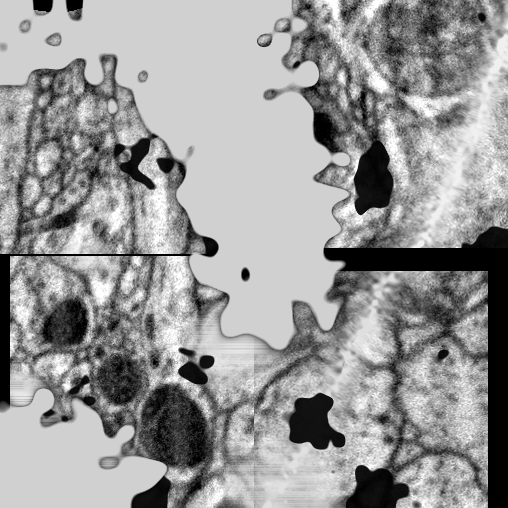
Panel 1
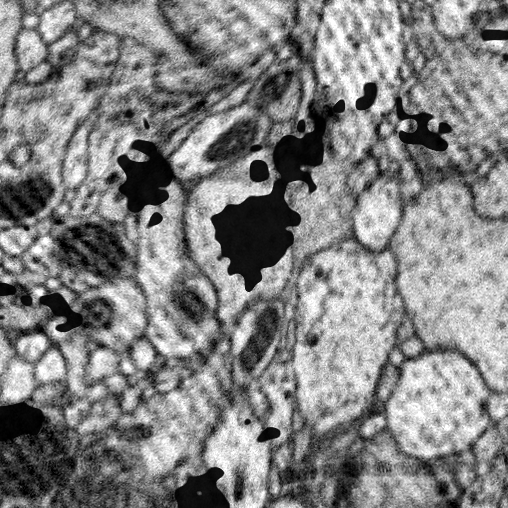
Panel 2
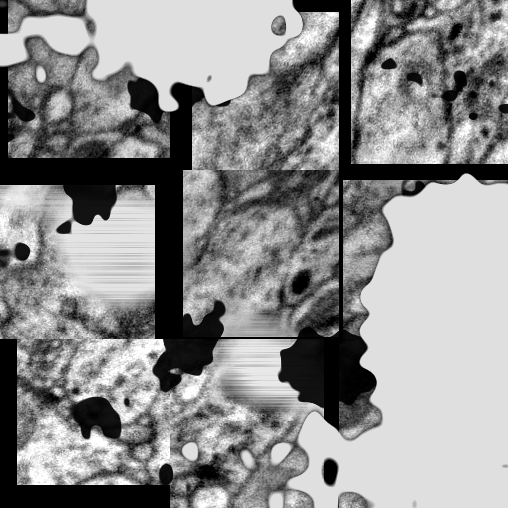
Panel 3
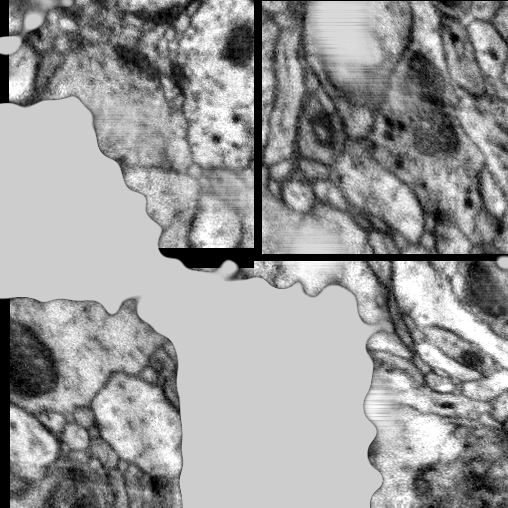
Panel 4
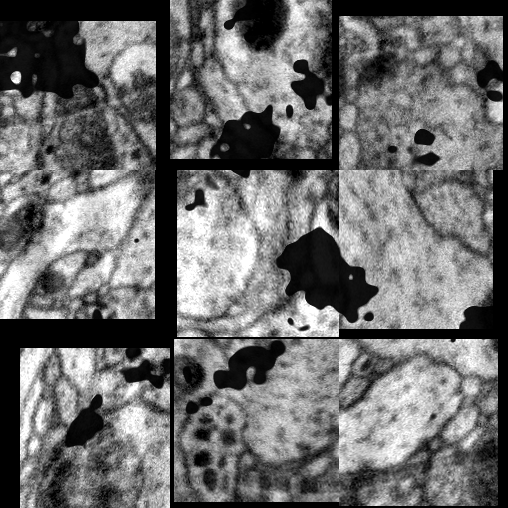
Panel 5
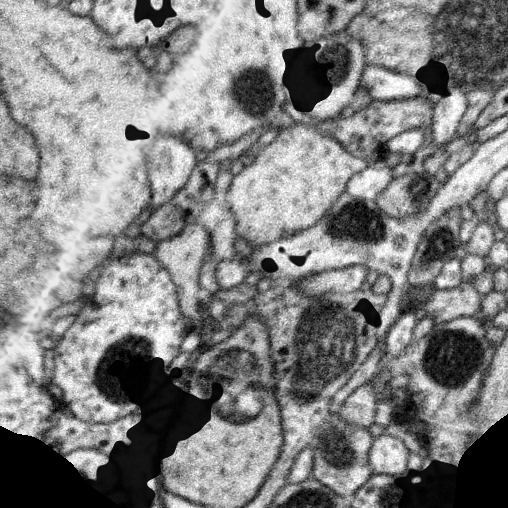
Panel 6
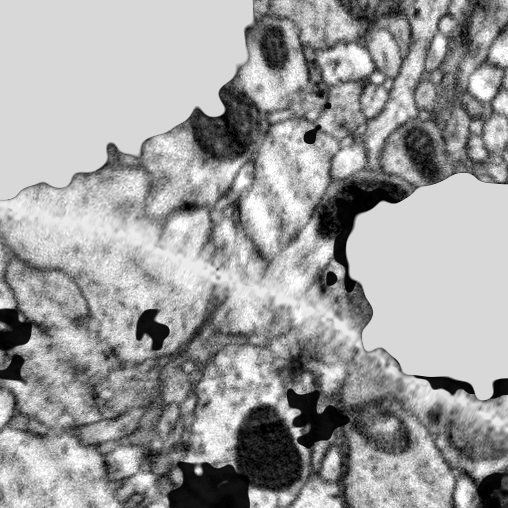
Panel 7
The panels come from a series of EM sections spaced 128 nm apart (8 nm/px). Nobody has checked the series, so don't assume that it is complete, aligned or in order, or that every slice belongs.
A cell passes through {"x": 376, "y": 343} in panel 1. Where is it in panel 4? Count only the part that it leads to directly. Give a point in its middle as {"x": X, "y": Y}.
{"x": 216, "y": 231}

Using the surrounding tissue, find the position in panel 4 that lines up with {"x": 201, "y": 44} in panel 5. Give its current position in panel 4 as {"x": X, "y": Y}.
{"x": 299, "y": 63}

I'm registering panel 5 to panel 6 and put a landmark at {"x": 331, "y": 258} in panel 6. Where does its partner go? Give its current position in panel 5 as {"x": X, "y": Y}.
{"x": 116, "y": 189}

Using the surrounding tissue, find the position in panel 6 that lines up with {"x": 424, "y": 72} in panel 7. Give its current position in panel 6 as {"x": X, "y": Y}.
{"x": 466, "y": 144}

